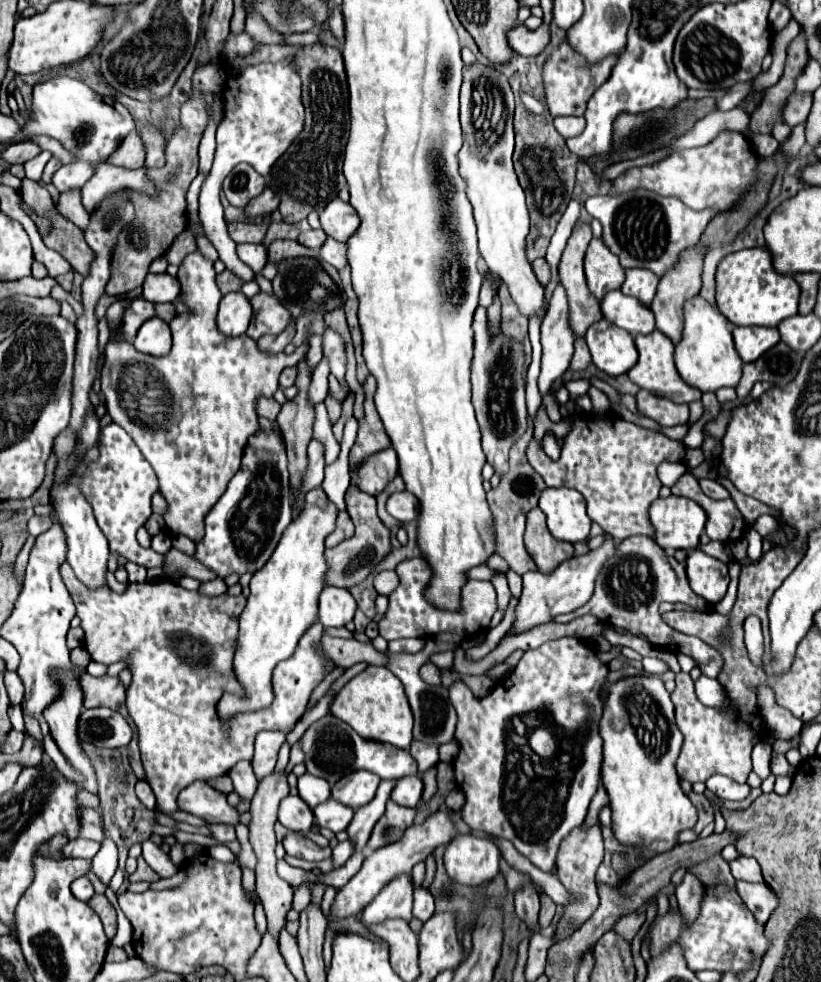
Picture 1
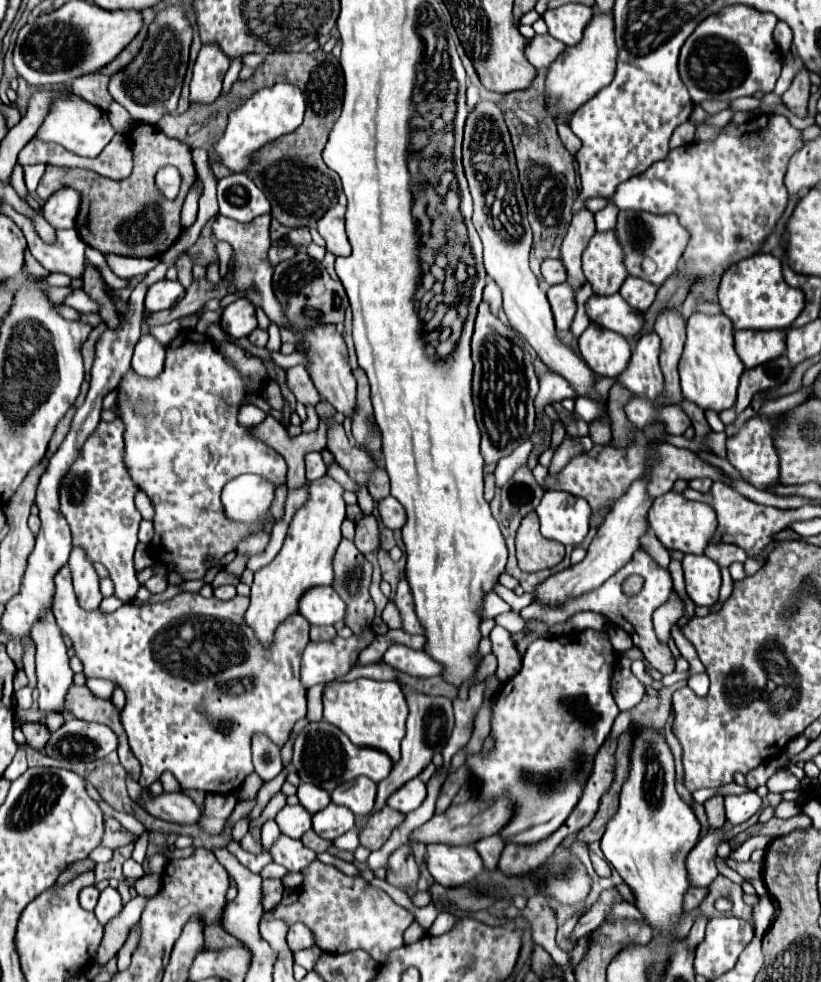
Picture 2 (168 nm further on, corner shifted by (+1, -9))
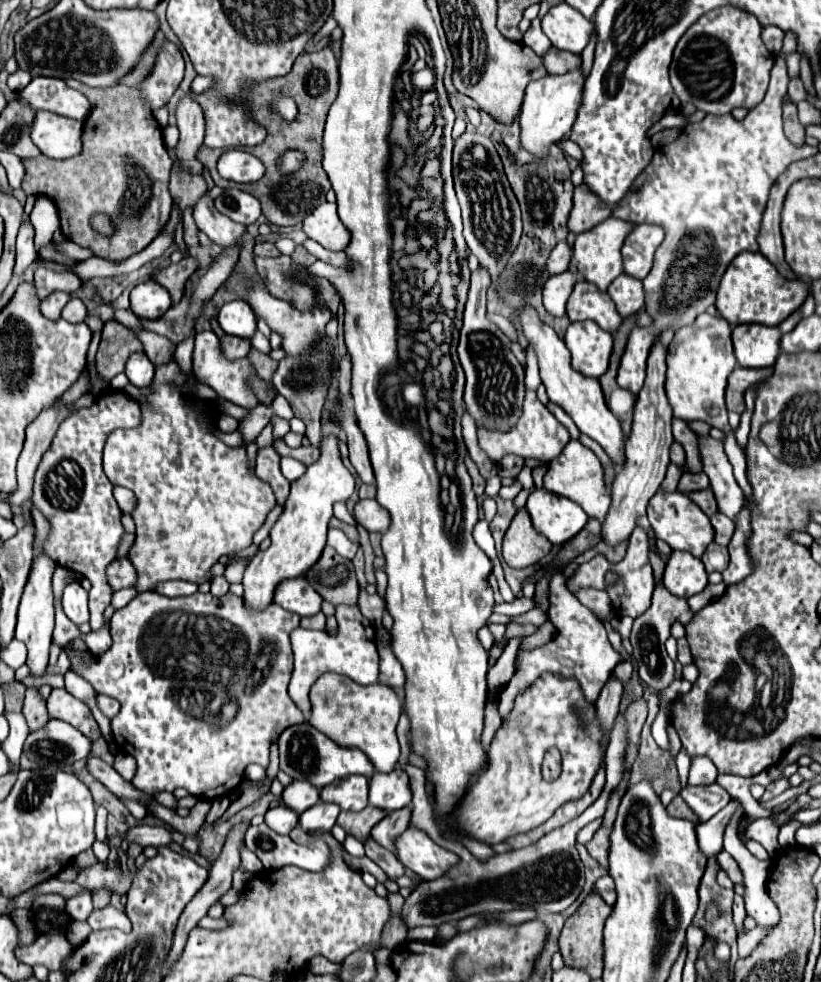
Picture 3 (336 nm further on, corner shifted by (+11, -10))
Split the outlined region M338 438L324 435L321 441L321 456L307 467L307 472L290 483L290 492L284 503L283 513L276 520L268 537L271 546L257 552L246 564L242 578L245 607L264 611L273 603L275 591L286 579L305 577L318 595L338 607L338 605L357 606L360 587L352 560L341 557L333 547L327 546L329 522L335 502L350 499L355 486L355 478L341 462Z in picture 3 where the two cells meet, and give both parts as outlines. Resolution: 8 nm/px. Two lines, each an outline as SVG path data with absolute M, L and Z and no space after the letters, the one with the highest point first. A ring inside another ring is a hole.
M324 435L321 441L321 456L318 461L307 467L307 472L290 483L290 492L284 503L283 513L276 520L268 537L271 546L265 551L257 552L246 564L242 578L245 607L250 610L264 611L273 603L275 591L286 579L305 577L310 568L320 559L327 546L329 522L335 502L350 499L355 486L355 478L341 462L338 438Z
M326 546L317 563L310 568L305 579L318 595L338 607L357 606L360 587L352 560L341 557L333 547Z

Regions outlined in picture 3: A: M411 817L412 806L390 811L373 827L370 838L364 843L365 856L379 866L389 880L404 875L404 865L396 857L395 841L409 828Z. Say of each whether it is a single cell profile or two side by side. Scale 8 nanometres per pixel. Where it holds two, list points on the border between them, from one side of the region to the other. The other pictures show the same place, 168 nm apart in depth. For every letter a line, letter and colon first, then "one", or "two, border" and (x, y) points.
A: two, border (370, 838), (383, 846), (396, 855)

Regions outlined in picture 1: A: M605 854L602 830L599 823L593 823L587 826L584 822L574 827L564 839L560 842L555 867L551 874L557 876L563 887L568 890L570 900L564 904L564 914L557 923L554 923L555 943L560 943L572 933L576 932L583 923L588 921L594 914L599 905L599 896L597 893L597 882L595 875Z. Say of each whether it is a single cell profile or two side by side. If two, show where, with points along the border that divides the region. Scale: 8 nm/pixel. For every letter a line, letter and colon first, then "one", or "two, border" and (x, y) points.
A: one

